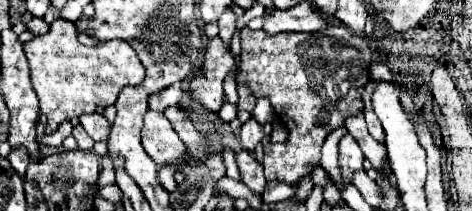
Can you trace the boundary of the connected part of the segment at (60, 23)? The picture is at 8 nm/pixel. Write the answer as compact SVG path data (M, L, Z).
M55 19L49 33L25 43L23 49L31 69L31 83L41 103L39 109L47 115L45 133L53 133L63 121L113 105L123 87L139 85L145 79L137 53L125 41L111 39L87 47L79 43L75 23L65 19Z

